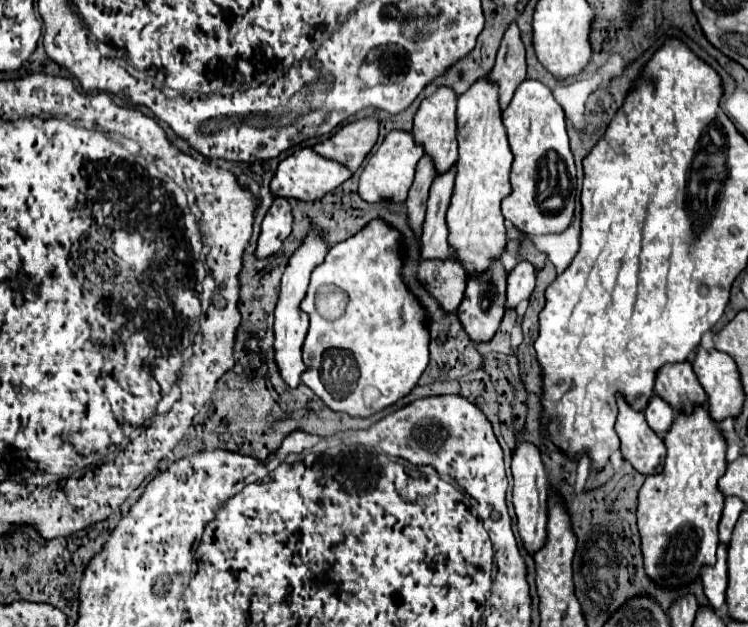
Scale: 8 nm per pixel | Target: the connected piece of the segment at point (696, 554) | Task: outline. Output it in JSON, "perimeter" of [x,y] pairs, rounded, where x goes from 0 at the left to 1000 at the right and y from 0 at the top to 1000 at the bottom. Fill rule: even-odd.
{"perimeter":[[[932,646],[924,662],[908,659],[889,694],[889,713],[892,732],[886,751],[868,758],[854,783],[852,841],[857,850],[865,920],[886,939],[905,943],[934,923],[943,901],[956,901],[956,879],[961,869],[959,837],[969,799],[959,767],[972,745],[972,710],[961,678],[948,665],[948,656]]]}

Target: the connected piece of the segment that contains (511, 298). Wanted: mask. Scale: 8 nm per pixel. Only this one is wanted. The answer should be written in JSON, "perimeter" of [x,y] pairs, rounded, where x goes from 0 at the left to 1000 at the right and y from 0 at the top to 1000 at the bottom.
{"perimeter":[[[697,416],[683,439],[678,442],[678,480],[675,490],[678,493],[689,493],[694,483],[705,480],[713,467],[715,458],[715,429],[710,426],[710,419]]]}

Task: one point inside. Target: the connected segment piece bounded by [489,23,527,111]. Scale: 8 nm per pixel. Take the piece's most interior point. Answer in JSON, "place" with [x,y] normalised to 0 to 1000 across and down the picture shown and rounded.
{"place":[680,113]}

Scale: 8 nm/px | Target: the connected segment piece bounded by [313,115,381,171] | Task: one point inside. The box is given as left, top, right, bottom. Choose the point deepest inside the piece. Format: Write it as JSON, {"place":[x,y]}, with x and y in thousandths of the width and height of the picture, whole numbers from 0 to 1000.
{"place":[469,230]}

